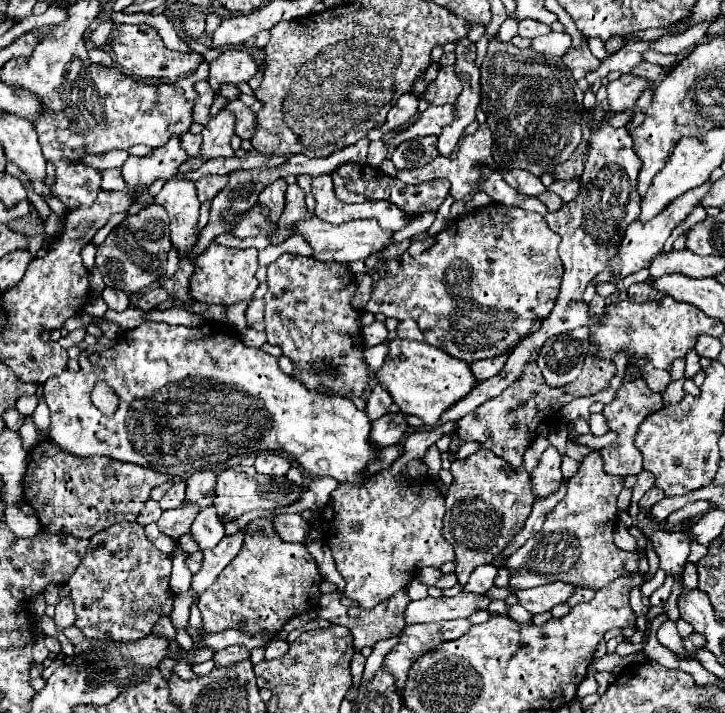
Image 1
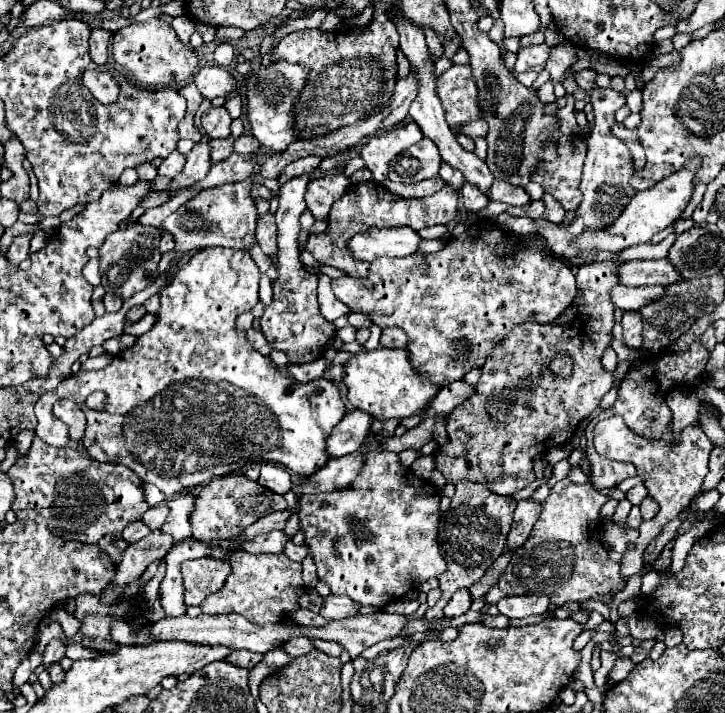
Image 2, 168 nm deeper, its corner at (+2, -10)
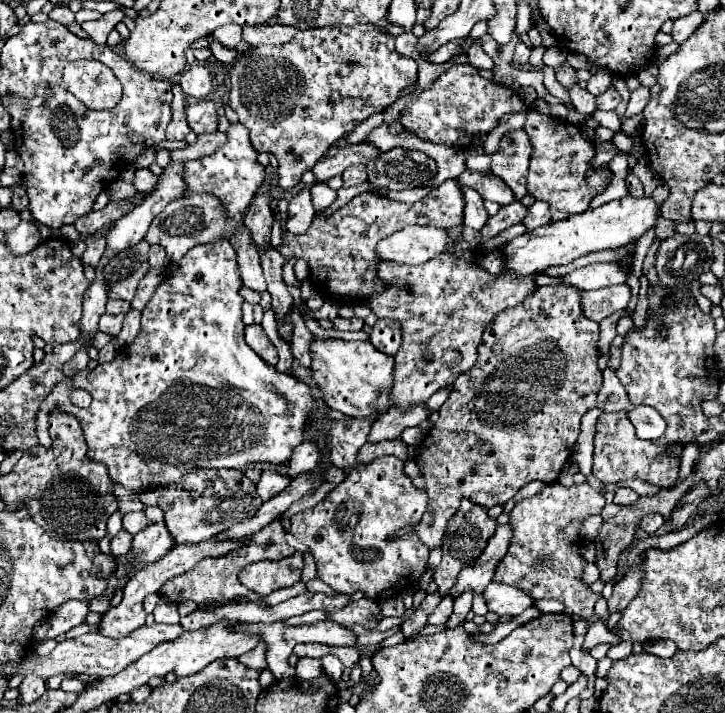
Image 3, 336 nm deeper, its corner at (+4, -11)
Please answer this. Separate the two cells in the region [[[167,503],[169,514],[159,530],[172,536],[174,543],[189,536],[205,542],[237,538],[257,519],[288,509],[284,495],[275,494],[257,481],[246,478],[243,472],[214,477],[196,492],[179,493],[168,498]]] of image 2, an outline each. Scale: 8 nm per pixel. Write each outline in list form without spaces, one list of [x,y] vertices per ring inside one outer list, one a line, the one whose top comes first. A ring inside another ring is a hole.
[[[243,472],[217,476],[196,490],[195,509],[191,514],[192,537],[205,542],[237,538],[246,527],[251,526],[257,519],[286,509],[288,509],[288,503],[284,499],[284,495],[275,494],[272,490],[258,484],[257,481],[246,478]]]
[[[196,492],[179,493],[168,498],[167,503],[169,514],[159,530],[172,536],[174,543],[192,536],[191,514],[195,509]]]

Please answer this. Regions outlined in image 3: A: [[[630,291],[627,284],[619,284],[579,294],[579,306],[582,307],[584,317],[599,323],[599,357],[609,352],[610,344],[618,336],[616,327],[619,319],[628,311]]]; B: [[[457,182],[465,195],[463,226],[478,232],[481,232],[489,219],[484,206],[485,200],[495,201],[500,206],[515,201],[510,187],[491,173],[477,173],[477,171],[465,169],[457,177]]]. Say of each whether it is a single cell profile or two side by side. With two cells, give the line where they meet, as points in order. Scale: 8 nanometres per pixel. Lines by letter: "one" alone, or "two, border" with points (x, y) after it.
A: two, border (626, 311), (623, 309), (614, 312), (599, 324)
B: two, border (459, 184), (473, 188), (484, 200)

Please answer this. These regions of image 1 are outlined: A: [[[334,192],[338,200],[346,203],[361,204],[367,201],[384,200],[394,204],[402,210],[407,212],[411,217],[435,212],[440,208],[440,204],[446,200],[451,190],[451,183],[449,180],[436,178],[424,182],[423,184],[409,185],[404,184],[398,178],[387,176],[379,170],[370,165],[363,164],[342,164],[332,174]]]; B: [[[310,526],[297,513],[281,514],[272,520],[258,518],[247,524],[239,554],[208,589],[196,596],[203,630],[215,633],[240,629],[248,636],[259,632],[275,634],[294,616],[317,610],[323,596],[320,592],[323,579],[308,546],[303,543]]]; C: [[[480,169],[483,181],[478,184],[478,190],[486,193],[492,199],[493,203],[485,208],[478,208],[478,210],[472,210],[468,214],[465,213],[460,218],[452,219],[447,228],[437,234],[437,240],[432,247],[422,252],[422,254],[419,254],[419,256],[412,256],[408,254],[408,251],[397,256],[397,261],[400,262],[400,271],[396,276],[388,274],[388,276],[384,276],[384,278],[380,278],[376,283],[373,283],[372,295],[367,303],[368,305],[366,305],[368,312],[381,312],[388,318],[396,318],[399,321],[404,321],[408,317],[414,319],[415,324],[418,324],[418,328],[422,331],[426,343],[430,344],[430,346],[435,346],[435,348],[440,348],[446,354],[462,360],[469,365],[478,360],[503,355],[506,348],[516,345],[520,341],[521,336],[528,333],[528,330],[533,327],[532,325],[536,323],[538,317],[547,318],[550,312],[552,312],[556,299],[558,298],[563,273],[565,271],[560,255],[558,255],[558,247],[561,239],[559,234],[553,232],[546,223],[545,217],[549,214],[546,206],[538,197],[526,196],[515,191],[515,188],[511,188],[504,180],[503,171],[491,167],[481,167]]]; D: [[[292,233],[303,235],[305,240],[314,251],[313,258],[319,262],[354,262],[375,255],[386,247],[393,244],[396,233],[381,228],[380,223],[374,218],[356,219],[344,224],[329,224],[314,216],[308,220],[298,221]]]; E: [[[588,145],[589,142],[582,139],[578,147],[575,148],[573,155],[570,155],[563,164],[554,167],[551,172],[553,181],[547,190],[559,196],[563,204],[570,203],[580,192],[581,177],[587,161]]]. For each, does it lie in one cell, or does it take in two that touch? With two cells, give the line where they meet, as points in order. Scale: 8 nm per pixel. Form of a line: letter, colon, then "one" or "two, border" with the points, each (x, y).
A: one
B: two, border (272, 520), (273, 529), (282, 540), (302, 543)
C: two, border (493, 203), (497, 202), (504, 205), (522, 207), (544, 217)
D: one
E: two, border (580, 179), (556, 179), (553, 181)

